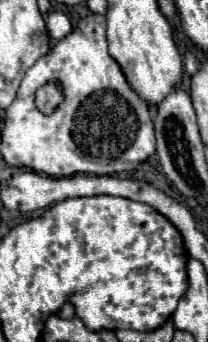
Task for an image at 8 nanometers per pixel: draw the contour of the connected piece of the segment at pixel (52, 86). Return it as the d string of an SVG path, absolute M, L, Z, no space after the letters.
M50 81L36 91L36 107L44 115L52 115L62 101L64 101L64 93L58 81Z

